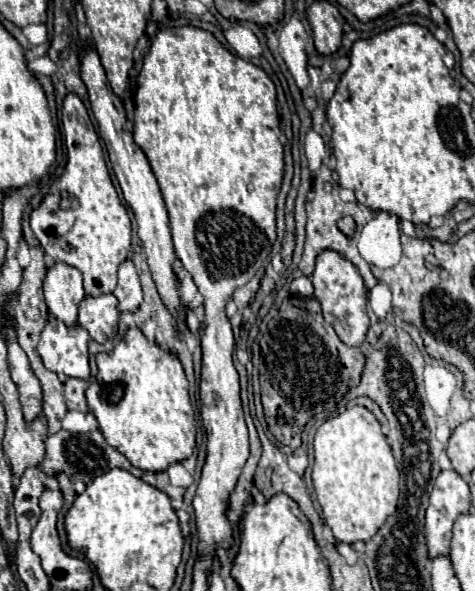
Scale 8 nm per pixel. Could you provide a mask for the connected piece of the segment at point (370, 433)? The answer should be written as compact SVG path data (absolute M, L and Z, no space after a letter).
M352 406L316 430L314 452L312 482L326 526L330 526L338 542L354 544L356 540L370 540L386 524L386 518L396 512L400 492L400 472L380 422L368 408Z

